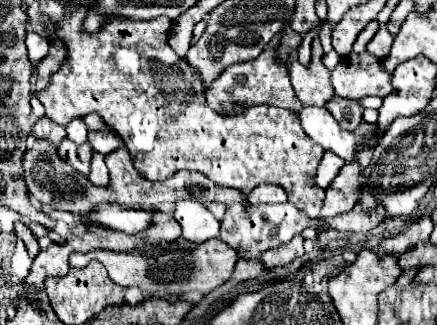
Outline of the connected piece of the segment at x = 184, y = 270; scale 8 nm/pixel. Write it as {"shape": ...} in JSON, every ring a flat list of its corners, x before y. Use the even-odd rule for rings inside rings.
{"shape":[[218,238,206,240,198,246,194,246,188,252,166,252,156,258,146,258,136,252,106,252,106,250,92,250,88,254,72,254,70,264,72,266,86,266,90,260,98,260,104,264,108,270,108,276,120,284,122,288,140,288,144,292,156,294,156,292,168,292,168,294,188,294,188,292,198,292,198,294,208,294,222,286,234,270,234,264,238,260,236,250,224,244]]}

